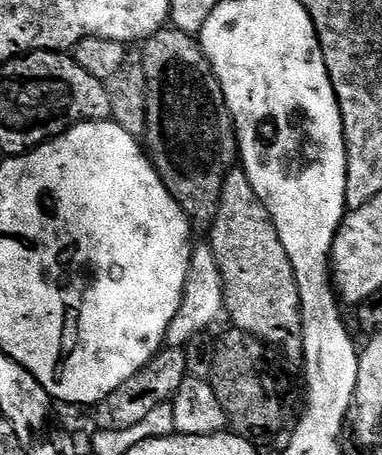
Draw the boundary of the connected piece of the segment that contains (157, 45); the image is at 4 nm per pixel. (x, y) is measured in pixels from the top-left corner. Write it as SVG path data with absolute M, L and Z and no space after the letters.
M161 28L157 34L153 34L143 43L142 51L148 93L144 104L147 125L144 136L145 149L153 166L161 172L167 171L172 157L173 164L180 166L180 174L165 173L164 183L168 185L168 189L176 197L177 204L184 209L184 213L193 223L211 223L216 217L216 207L219 204L225 174L228 173L238 154L238 142L234 137L233 127L226 117L225 107L222 105L220 83L217 82L199 41L191 33L177 28Z

